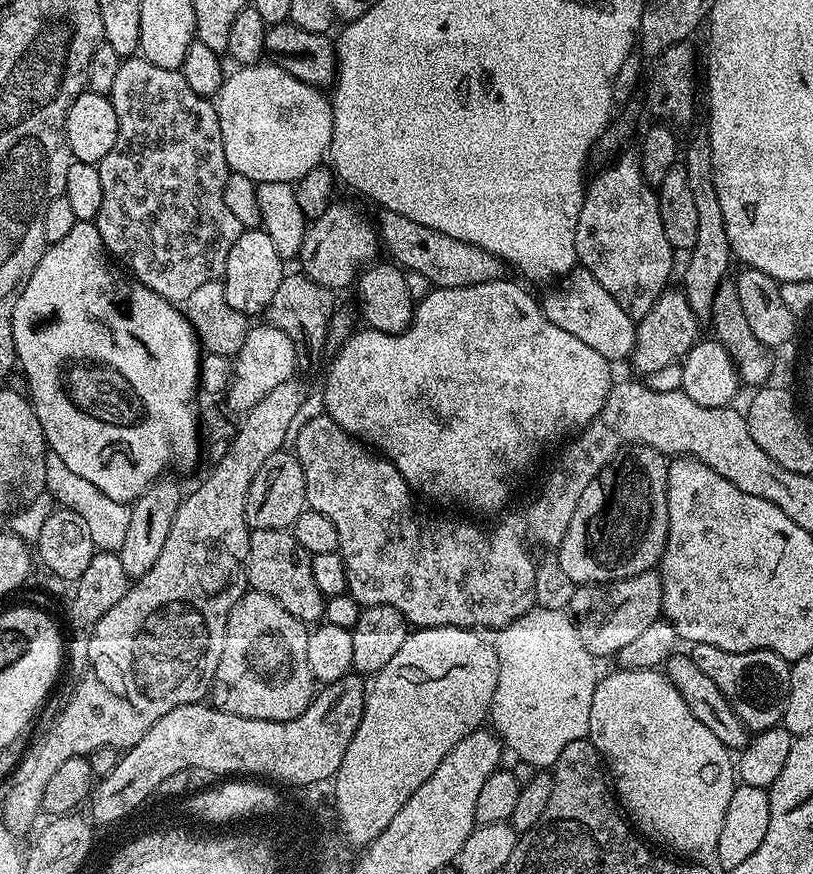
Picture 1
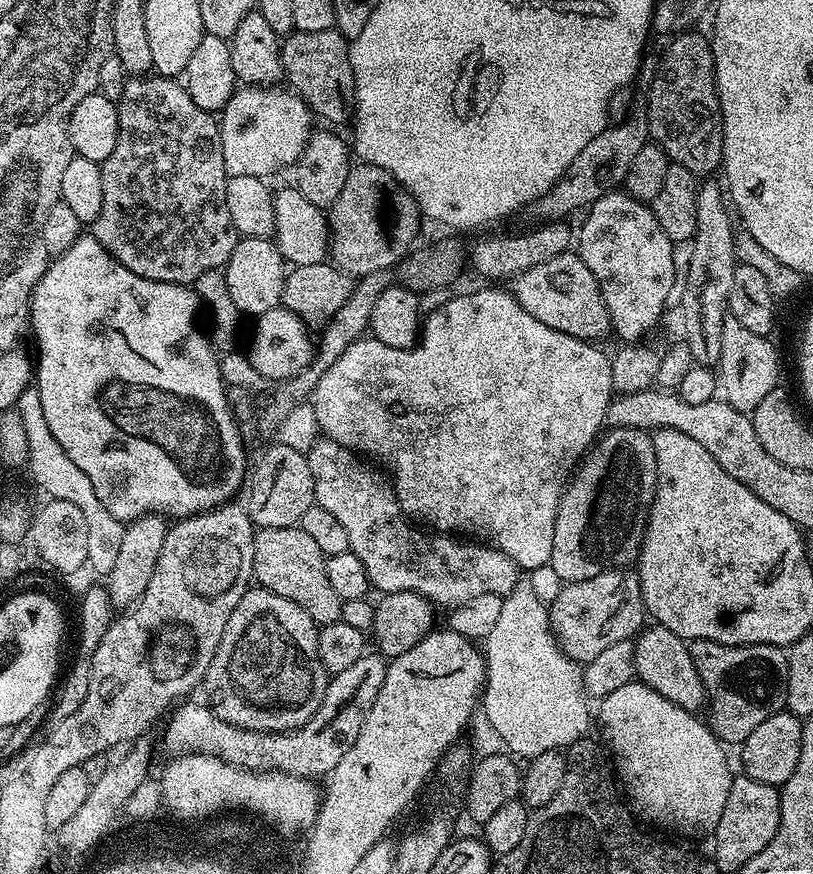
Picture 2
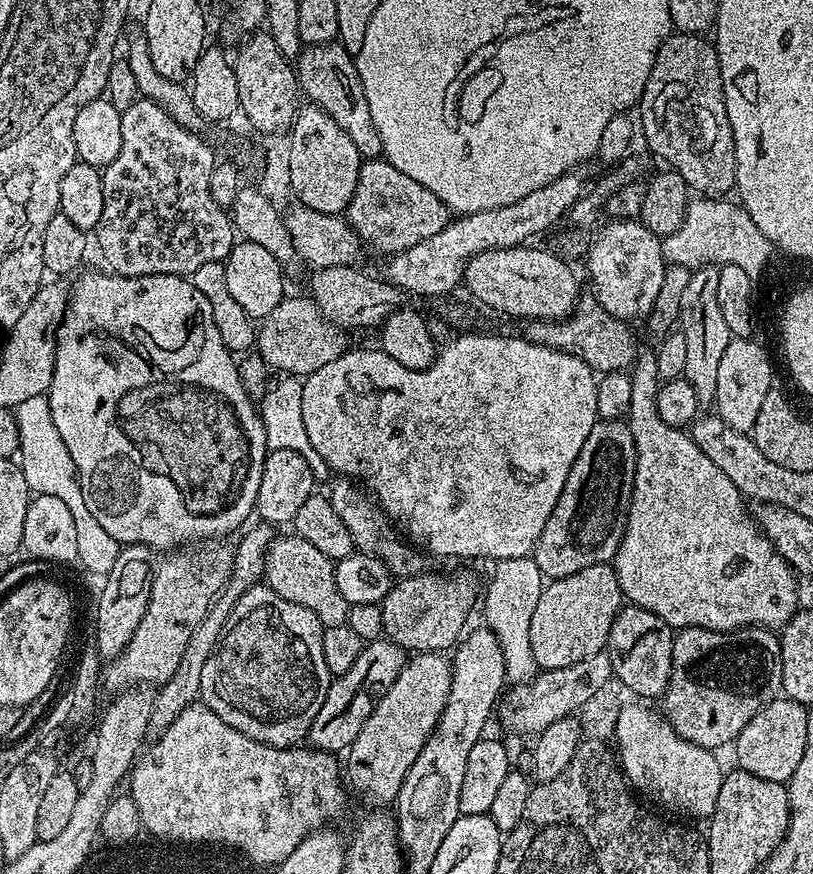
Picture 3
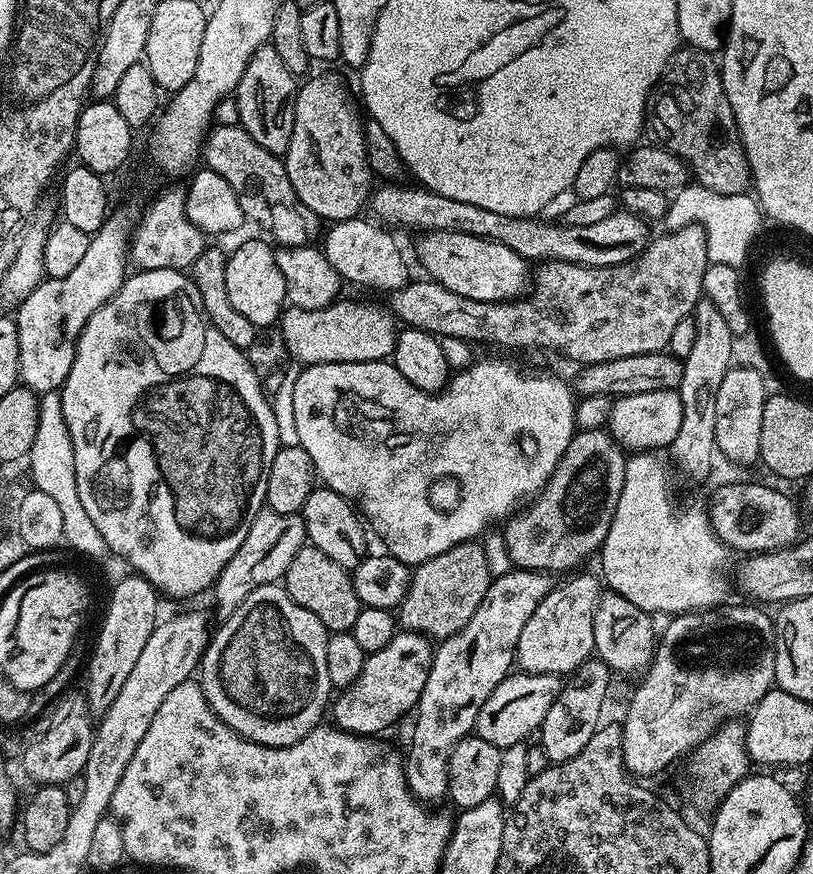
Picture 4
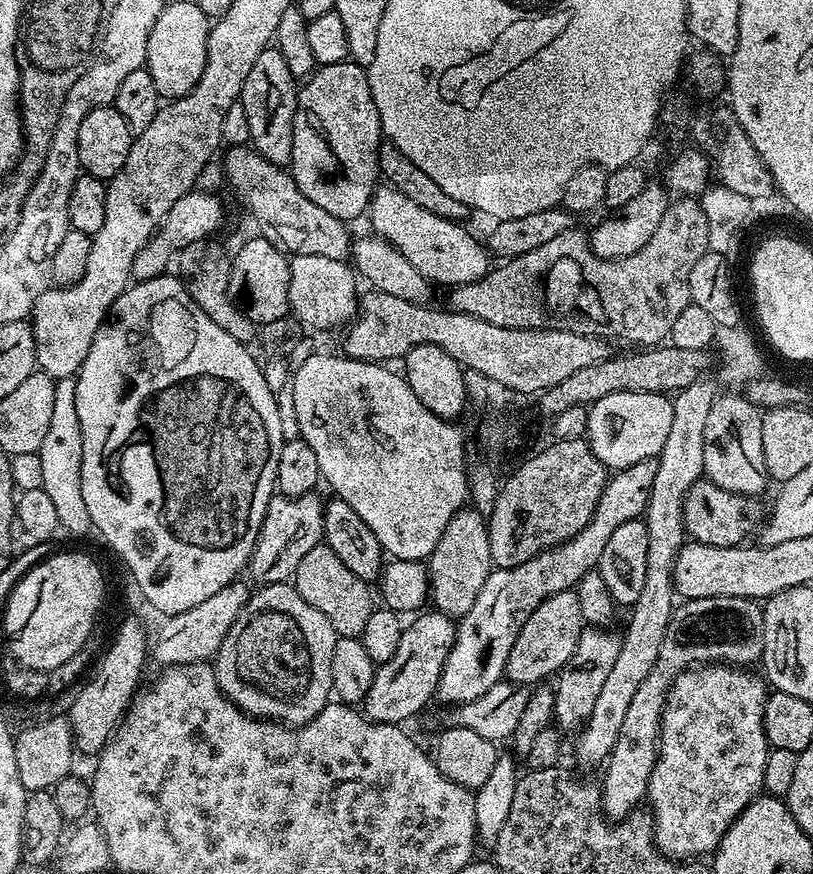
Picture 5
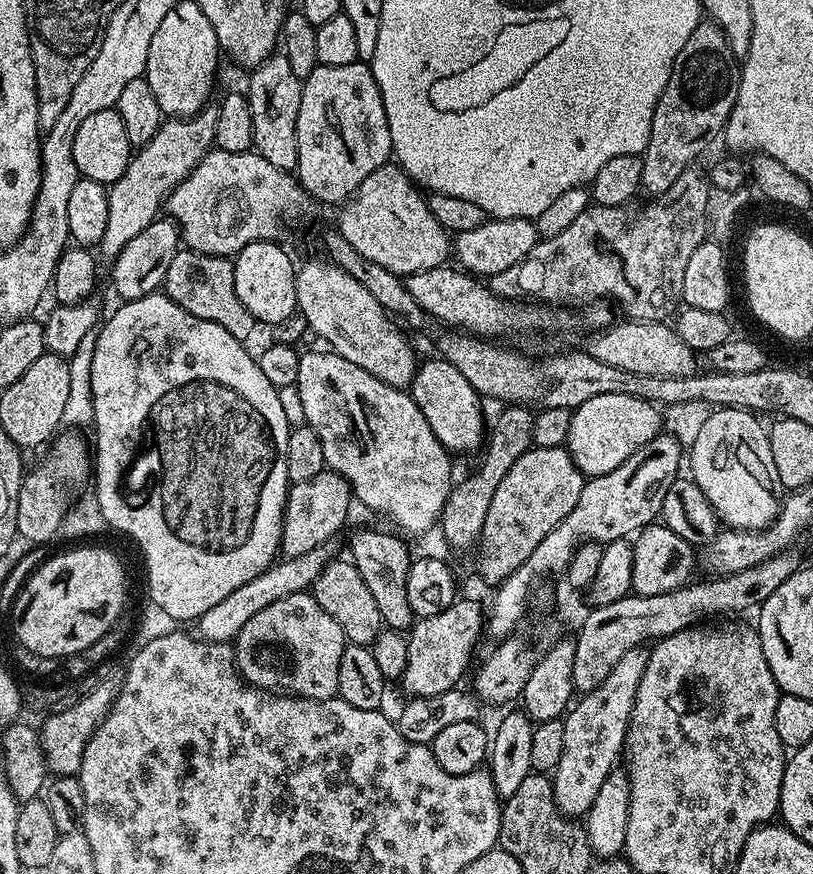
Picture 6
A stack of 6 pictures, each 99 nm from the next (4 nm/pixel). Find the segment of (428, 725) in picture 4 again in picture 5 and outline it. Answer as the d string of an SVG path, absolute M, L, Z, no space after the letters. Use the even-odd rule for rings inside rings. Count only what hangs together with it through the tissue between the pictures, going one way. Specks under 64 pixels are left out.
M655 459L643 460L629 468L613 471L608 477L608 485L602 490L602 498L598 498L598 506L594 510L590 522L586 526L582 526L582 530L578 530L578 534L574 534L574 538L570 538L565 544L555 544L545 552L531 556L530 559L518 566L496 568L488 575L486 582L482 585L482 590L478 590L478 598L474 598L474 606L470 606L466 615L459 617L454 646L450 646L446 666L442 666L442 678L436 687L436 696L439 699L444 699L448 706L465 704L474 698L482 698L482 694L486 694L486 690L490 690L490 686L501 683L506 658L510 658L510 649L514 646L514 638L518 638L522 626L526 626L526 618L530 618L530 614L534 614L534 610L538 610L538 606L542 606L542 602L546 602L546 598L550 598L554 594L573 591L582 578L582 574L593 571L603 561L606 542L610 542L610 534L614 534L614 530L618 530L618 526L622 526L622 522L630 522L643 517L644 513L648 511L648 499L655 473Z

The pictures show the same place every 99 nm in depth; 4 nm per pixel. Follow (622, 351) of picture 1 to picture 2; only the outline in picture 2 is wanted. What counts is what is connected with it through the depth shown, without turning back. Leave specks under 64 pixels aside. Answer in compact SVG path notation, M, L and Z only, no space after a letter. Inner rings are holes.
M569 250L561 256L550 258L550 262L530 266L511 281L510 291L526 314L534 314L534 318L550 326L550 330L558 330L589 342L600 342L604 335L612 332L610 314L606 310L598 282L575 251Z

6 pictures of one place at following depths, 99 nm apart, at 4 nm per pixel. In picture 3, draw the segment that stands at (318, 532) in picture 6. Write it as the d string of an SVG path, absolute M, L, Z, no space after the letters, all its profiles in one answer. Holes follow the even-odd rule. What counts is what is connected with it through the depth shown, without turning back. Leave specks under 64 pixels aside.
M263 522L254 524L239 537L240 545L237 543L234 548L232 576L212 603L212 611L206 614L206 618L202 618L198 630L194 630L194 634L190 636L190 642L186 644L186 654L182 654L182 662L178 662L178 670L174 670L174 674L170 674L168 681L155 689L148 723L147 739L149 741L157 740L161 732L187 704L194 704L200 700L202 666L206 666L206 658L210 658L210 654L216 649L216 643L220 641L220 635L226 626L226 618L230 618L230 610L234 610L238 598L242 598L242 594L246 594L248 588L257 587L258 581L263 577L264 557L268 555L268 546L274 539L274 528L273 525Z

